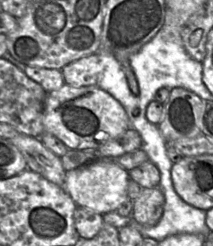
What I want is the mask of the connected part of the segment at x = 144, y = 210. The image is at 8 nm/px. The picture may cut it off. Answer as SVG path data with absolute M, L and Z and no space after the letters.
M159 187L142 188L133 200L133 219L142 225L154 226L161 219L165 197Z

